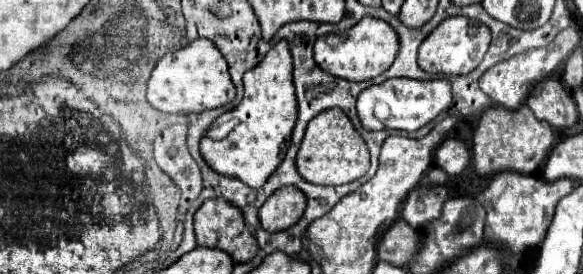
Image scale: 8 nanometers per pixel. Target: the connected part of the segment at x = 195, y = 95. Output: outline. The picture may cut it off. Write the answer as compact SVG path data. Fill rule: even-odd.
M196 39L166 53L152 69L146 99L164 113L202 113L230 103L236 95L222 53L208 39Z

